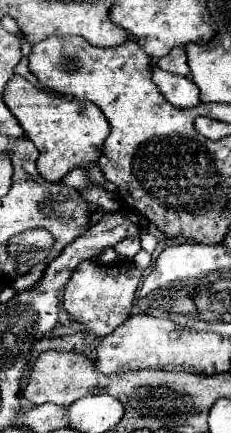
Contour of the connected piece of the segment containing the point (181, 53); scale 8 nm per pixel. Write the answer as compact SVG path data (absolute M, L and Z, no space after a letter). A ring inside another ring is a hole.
M173 48L167 56L159 58L157 60L157 66L167 70L167 72L173 72L173 74L179 74L179 76L187 76L189 74L189 66L187 66L187 54L183 48Z

